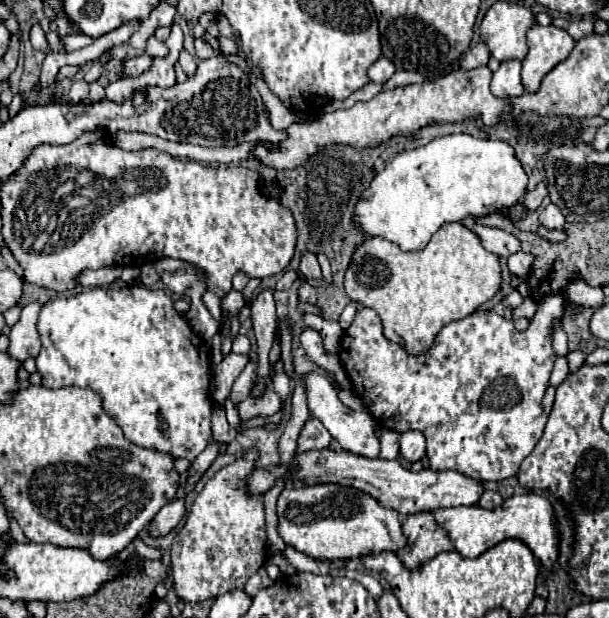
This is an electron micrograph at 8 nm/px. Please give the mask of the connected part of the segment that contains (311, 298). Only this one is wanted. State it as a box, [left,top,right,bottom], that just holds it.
[298,279,318,303]

